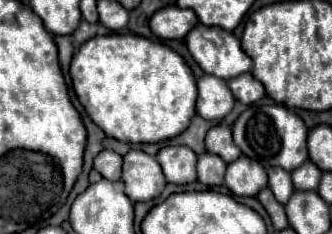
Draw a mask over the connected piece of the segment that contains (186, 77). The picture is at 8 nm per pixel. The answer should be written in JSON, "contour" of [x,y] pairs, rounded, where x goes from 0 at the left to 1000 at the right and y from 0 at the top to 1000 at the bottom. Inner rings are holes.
{"contour":[[[398,137],[283,154],[253,179],[217,248],[211,333],[241,444],[259,462],[283,530],[301,538],[319,581],[337,581],[367,607],[440,615],[524,590],[566,547],[572,504],[590,479],[590,333],[560,256],[500,188],[458,179]]]}

